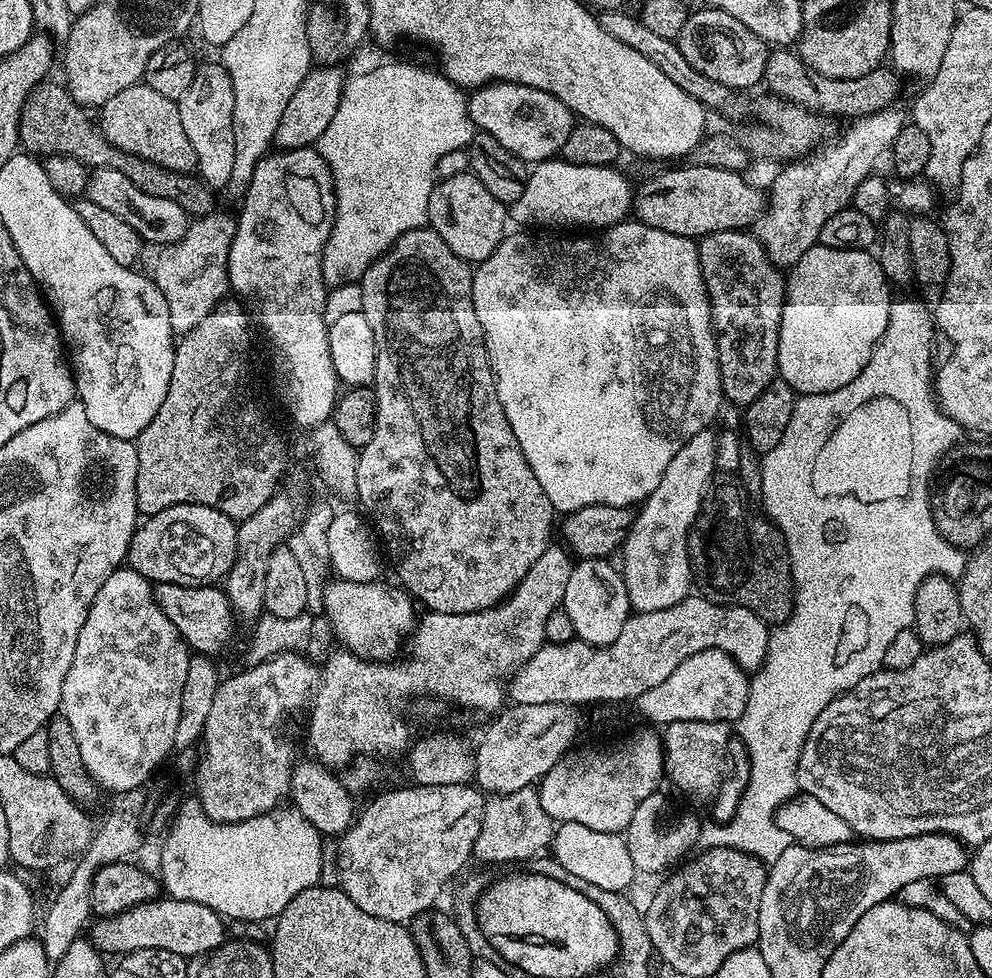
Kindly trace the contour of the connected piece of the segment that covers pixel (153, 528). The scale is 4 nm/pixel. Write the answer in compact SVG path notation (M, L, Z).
M172 504L137 527L128 547L127 567L156 584L199 588L223 581L238 550L236 526L237 521L222 510L201 504Z

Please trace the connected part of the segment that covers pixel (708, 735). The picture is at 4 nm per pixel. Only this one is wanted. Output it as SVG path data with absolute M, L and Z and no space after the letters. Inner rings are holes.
M674 721L663 729L664 775L688 796L708 804L720 792L719 776L728 760L728 739L734 732L722 721Z

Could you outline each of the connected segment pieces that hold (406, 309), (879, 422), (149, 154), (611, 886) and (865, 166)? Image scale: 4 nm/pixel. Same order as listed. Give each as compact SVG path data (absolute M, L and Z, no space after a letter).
M425 226L410 230L398 237L396 243L380 259L375 260L358 281L362 290L360 311L366 314L366 322L370 322L370 327L374 329L374 342L378 350L374 385L378 414L374 426L374 438L370 438L370 442L366 442L366 446L359 449L356 458L354 492L355 495L360 495L359 507L363 509L367 519L374 525L375 531L382 537L383 551L387 559L388 556L392 559L392 564L396 567L396 576L401 580L397 581L419 603L421 600L427 611L446 614L478 612L481 608L490 608L505 599L515 588L516 583L530 570L530 566L534 566L534 562L538 562L538 558L542 558L543 552L549 548L552 532L554 536L554 525L558 520L556 509L552 507L550 498L546 498L542 486L538 486L538 478L534 478L534 470L530 470L518 446L518 438L514 438L510 430L510 422L502 410L502 402L496 393L496 375L492 373L488 351L484 345L482 326L474 310L472 274L473 269L470 264L454 254L431 226Z
M893 299L890 306L890 318L884 331L884 337L880 340L875 350L872 351L870 362L860 371L858 378L842 390L834 390L826 394L810 394L800 396L794 406L794 414L790 418L790 426L786 426L786 434L782 434L782 442L774 446L774 450L763 453L762 470L762 508L765 508L767 519L771 520L780 533L784 535L784 541L788 543L788 557L792 563L792 583L794 585L794 607L792 617L786 623L777 624L771 629L768 638L766 658L761 668L751 677L749 686L749 700L742 713L740 720L734 724L734 732L742 743L748 747L748 785L740 796L740 805L736 808L732 820L724 825L716 824L712 833L707 833L706 840L713 848L737 848L746 854L756 857L761 862L771 862L782 854L782 850L790 847L790 839L786 833L776 824L776 812L785 803L797 795L796 771L798 770L798 758L802 754L802 746L812 729L812 723L820 717L820 711L831 700L841 696L843 692L849 692L855 684L862 682L870 674L881 671L886 654L886 646L894 642L894 638L902 630L912 628L914 625L914 600L918 586L927 576L937 574L949 578L958 578L964 573L966 556L959 548L955 548L949 540L938 530L938 526L932 517L932 492L930 485L933 483L932 471L936 468L939 460L943 461L953 448L961 443L962 429L958 422L954 422L940 409L934 391L934 316L920 300Z
M141 82L114 94L114 98L107 100L99 112L102 134L118 150L154 162L168 172L196 172L194 146L190 146L190 138L186 138L177 101L165 98L158 94L158 90L150 90L148 84Z
M576 822L559 823L555 827L550 852L564 870L607 892L623 893L636 878L629 848L619 833L596 831Z
M899 107L882 108L869 116L861 116L851 121L853 132L844 132L837 140L832 140L828 145L817 147L810 155L798 161L788 162L784 168L772 180L772 189L767 189L766 203L760 217L754 225L754 235L758 242L766 250L766 254L777 268L781 270L791 269L792 265L806 254L814 245L820 243L822 226L826 226L826 221L834 218L844 208L849 207L852 195L858 186L862 184L867 176L873 175L877 171L876 163L880 159L885 159L886 153L891 149L894 138L898 138L900 131L904 129L906 116L899 112Z

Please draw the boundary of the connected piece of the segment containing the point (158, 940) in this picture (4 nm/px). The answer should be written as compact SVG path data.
M157 898L144 904L136 904L113 916L93 919L90 924L90 939L92 945L102 954L170 950L170 954L191 958L205 956L215 948L222 947L226 939L224 924L226 925L225 917L210 910L210 906L202 906L202 902Z

